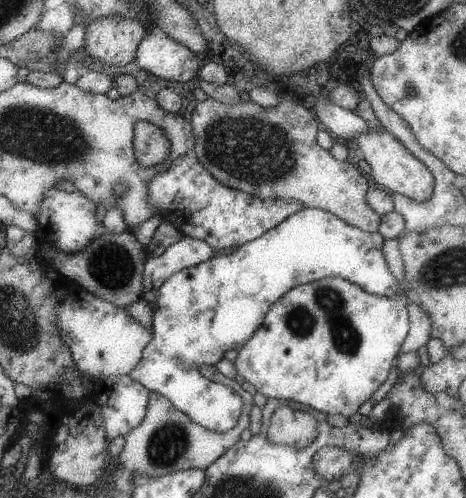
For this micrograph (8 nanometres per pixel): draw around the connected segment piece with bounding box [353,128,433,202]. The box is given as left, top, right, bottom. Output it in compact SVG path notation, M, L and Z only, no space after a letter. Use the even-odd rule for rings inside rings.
M369 129L363 134L355 134L353 140L357 145L363 159L369 165L371 178L385 190L402 194L413 202L425 202L429 200L433 188L431 171L422 162L419 162L407 148L396 139L389 131Z

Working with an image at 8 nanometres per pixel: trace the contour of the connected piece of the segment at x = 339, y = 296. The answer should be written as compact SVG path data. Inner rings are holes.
M325 277L307 284L301 284L301 286L295 286L288 290L277 300L269 306L265 318L261 326L253 332L253 336L241 346L238 350L237 356L234 360L235 370L237 374L243 378L245 382L249 382L256 392L262 394L264 398L277 398L277 400L291 400L291 402L297 402L297 404L303 404L303 406L309 406L317 412L323 412L327 414L341 414L345 418L351 418L357 415L359 406L367 400L381 383L387 378L389 374L389 368L397 352L400 350L401 343L408 330L408 312L406 304L402 301L396 301L394 298L381 298L381 296L373 296L363 292L359 286L351 284L346 280L335 277Z

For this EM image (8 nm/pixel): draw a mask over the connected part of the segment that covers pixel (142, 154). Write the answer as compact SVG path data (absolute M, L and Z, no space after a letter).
M148 122L133 124L133 154L141 168L163 162L169 152L169 139L157 126Z

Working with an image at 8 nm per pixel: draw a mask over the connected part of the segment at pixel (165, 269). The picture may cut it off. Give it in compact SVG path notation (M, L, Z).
M181 235L181 240L171 244L159 256L146 256L143 263L144 288L143 298L155 310L157 289L170 274L175 274L185 267L192 267L209 260L214 249L202 240Z

